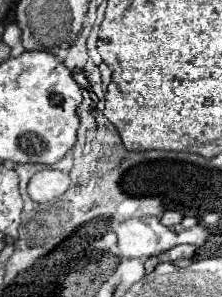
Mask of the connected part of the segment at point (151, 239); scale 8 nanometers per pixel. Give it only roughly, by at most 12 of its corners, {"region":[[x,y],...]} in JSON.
{"region":[[157,216],[115,228],[129,256],[157,256],[181,244],[181,234]]}

